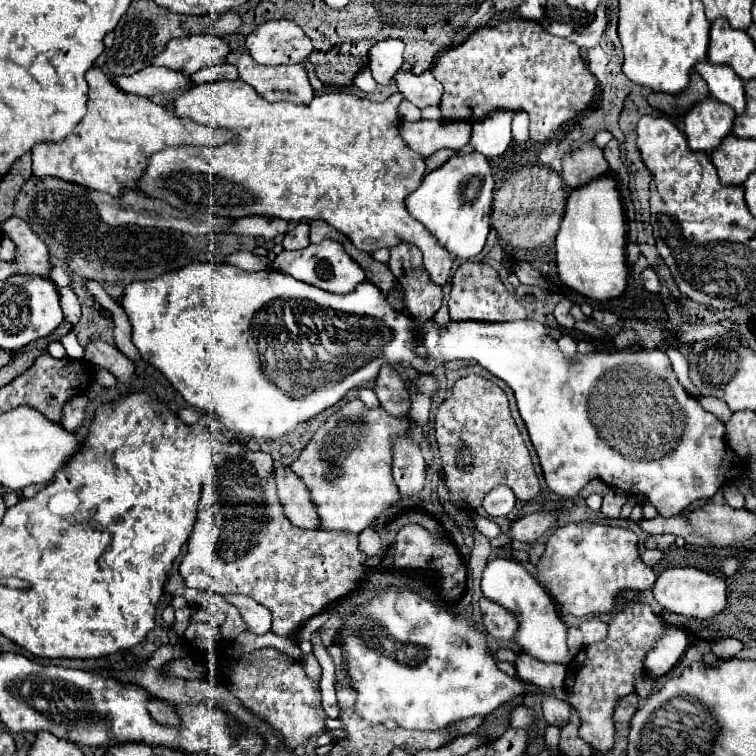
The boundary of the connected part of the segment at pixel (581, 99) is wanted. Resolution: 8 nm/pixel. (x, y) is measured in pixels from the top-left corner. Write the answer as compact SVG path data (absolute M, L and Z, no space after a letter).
M512 20L502 22L494 28L485 26L473 33L464 43L442 52L434 66L434 78L444 86L442 94L442 114L448 120L464 120L474 122L484 118L492 110L524 110L532 122L532 140L544 142L556 138L556 132L564 130L576 116L594 102L596 96L596 78L586 68L586 62L580 56L580 48L560 36L546 32L534 20Z

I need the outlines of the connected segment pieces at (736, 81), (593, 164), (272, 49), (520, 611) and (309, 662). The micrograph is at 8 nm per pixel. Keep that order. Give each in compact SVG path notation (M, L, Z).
M702 62L702 66L696 66L696 72L706 80L710 96L714 100L734 108L738 116L744 114L746 110L744 82L730 66L712 66L710 62Z
M586 142L562 158L562 180L570 190L602 178L604 174L608 174L608 164L602 150L594 142Z
M290 20L264 22L246 38L246 48L258 64L300 64L312 54L312 40Z
M496 558L488 562L482 574L482 592L492 602L498 602L512 614L516 614L520 628L514 636L514 640L522 646L522 652L532 654L534 658L540 658L542 662L556 662L556 664L568 664L568 644L566 644L566 626L562 624L556 606L552 606L552 600L548 598L546 590L536 582L536 578L518 562Z
M306 654L306 656L302 656L302 664L304 664L304 670L306 670L306 674L308 674L308 678L312 680L312 682L320 682L320 676L322 676L322 668L320 668L320 664L318 664L318 660L314 658L314 654Z

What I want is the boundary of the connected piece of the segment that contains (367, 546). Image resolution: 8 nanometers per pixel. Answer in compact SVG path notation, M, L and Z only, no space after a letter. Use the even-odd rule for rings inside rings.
M366 528L360 536L358 536L358 542L360 542L360 550L366 554L366 556L374 556L378 550L380 550L380 538L376 534L374 528Z

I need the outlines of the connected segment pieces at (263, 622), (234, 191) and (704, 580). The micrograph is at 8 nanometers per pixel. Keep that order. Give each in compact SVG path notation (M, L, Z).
M226 596L226 600L240 610L240 614L242 614L246 626L248 626L248 632L258 634L258 636L270 632L272 620L270 620L268 608L260 606L260 604L258 604L256 600L252 600L252 598L244 598L244 596Z
M242 80L192 86L172 100L174 114L204 126L230 130L236 138L218 148L168 146L150 154L144 174L138 180L138 192L146 198L162 200L182 212L200 216L214 214L242 218L250 214L266 214L284 218L288 222L326 220L364 252L392 248L398 242L412 242L424 254L424 268L430 274L430 280L438 286L444 286L452 270L452 256L432 238L432 234L428 234L420 222L408 214L404 206L404 198L414 192L424 178L424 160L400 138L398 107L402 100L399 92L392 94L382 104L346 92L330 92L314 96L308 106L296 106L294 102L266 102Z
M668 568L654 584L654 598L668 612L694 618L712 618L726 606L726 584L722 578L696 568Z

